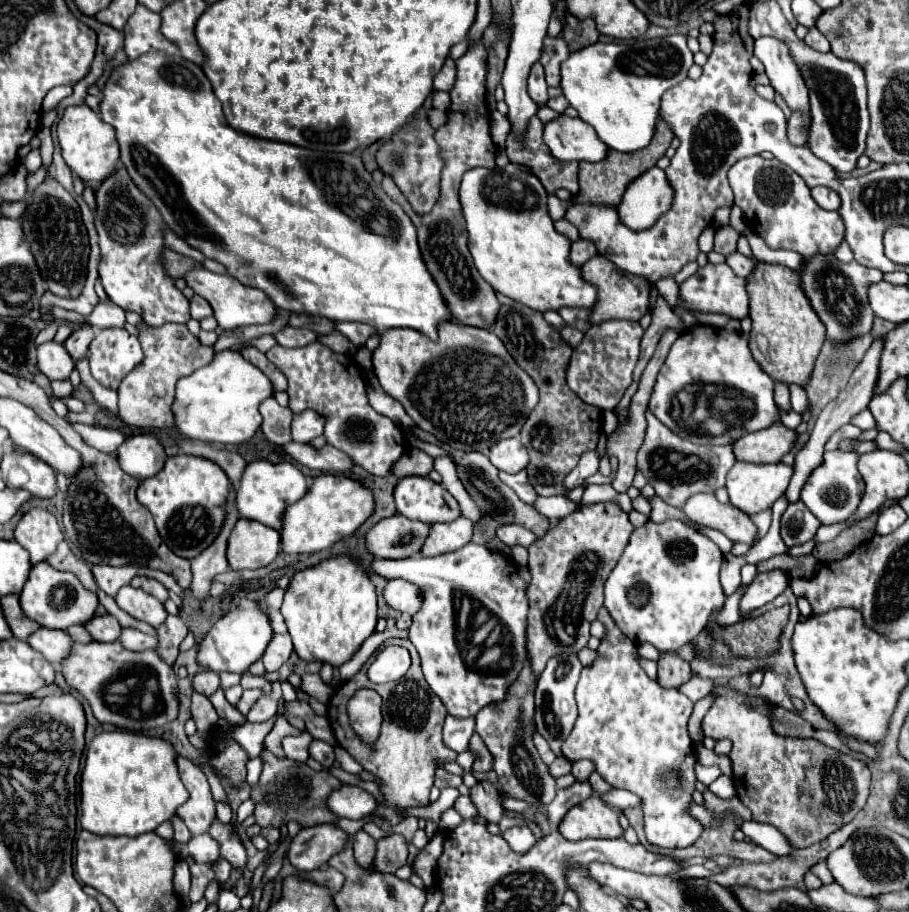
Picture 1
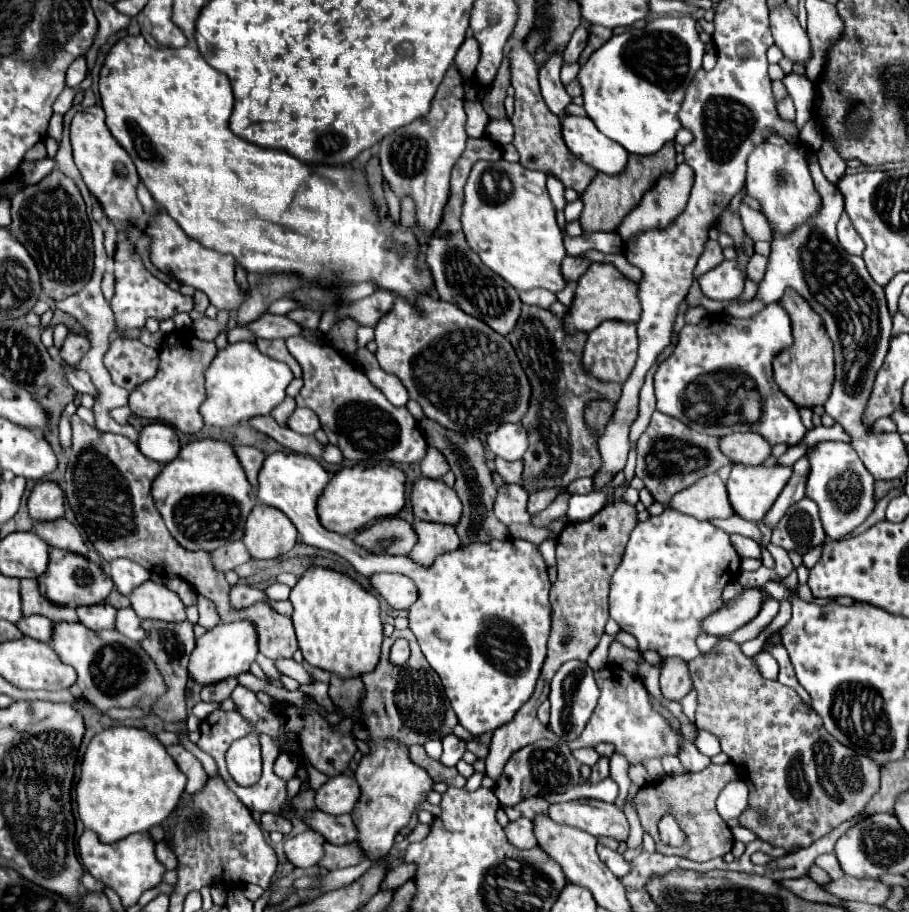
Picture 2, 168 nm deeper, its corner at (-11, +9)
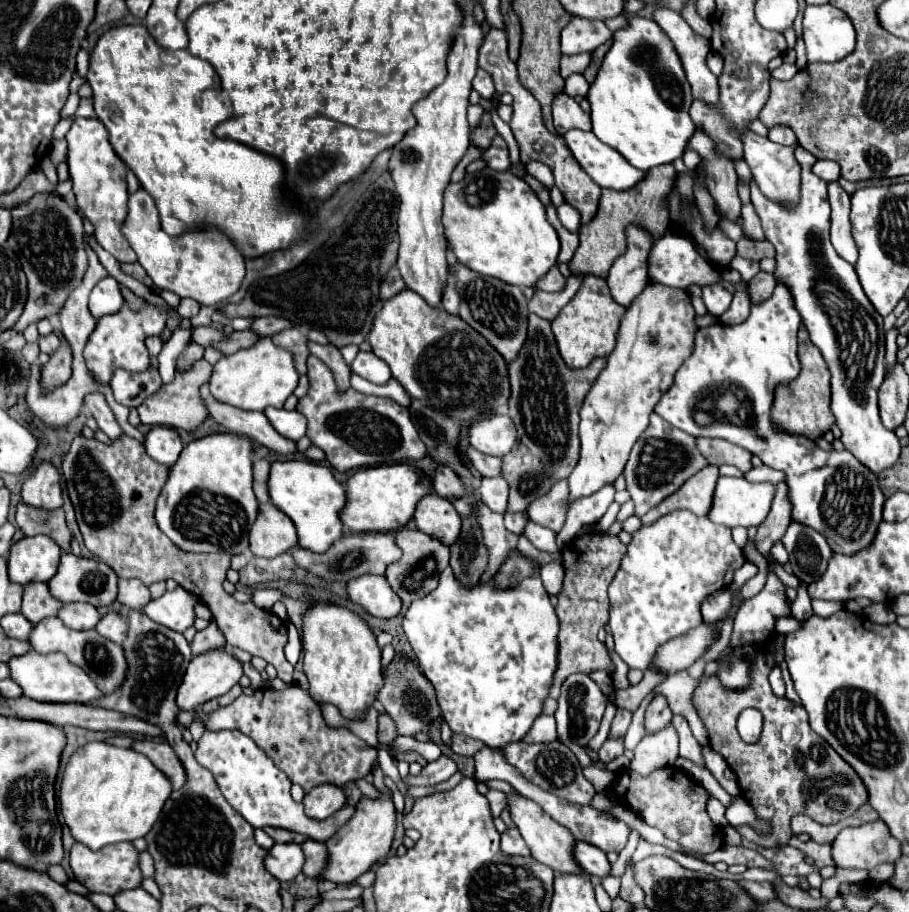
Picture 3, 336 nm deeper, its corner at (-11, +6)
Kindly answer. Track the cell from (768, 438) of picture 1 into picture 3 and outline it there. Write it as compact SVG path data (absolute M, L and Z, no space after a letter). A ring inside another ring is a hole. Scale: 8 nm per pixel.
M695 439L695 445L711 465L719 467L727 463L727 465L735 465L743 473L751 469L751 453L747 449L741 449L739 445L727 443L723 439Z

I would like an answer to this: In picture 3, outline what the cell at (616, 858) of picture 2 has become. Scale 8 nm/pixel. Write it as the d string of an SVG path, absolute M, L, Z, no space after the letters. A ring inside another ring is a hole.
M575 841L575 861L589 875L605 877L609 873L607 855L601 849L597 849L595 845L589 845L585 841Z

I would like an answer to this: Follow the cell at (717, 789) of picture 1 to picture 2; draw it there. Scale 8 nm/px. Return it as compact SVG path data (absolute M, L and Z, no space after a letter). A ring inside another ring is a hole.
M735 778L721 790L717 798L717 810L723 820L731 820L739 818L739 814L745 808L747 808L747 784L741 778Z

